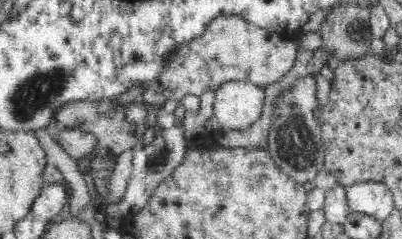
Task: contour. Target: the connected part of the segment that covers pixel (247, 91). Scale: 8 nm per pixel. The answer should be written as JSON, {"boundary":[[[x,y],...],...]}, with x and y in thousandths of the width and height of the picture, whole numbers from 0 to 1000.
{"boundary":[[[567,339],[530,377],[530,477],[547,523],[547,552],[597,544],[639,506],[657,439],[659,389],[654,364],[624,339]]]}

